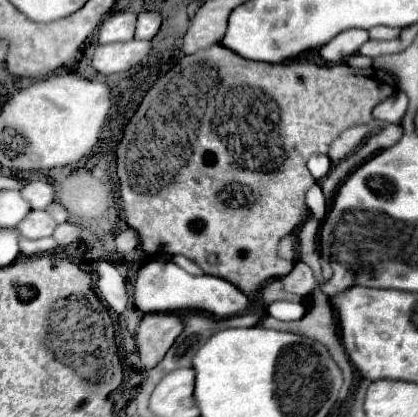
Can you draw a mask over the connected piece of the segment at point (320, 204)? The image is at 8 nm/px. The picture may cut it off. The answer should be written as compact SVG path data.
M314 184L314 186L308 190L306 198L308 198L308 210L310 210L312 218L316 218L318 222L322 222L324 216L326 216L326 200L324 200L324 196L322 196L320 186Z

